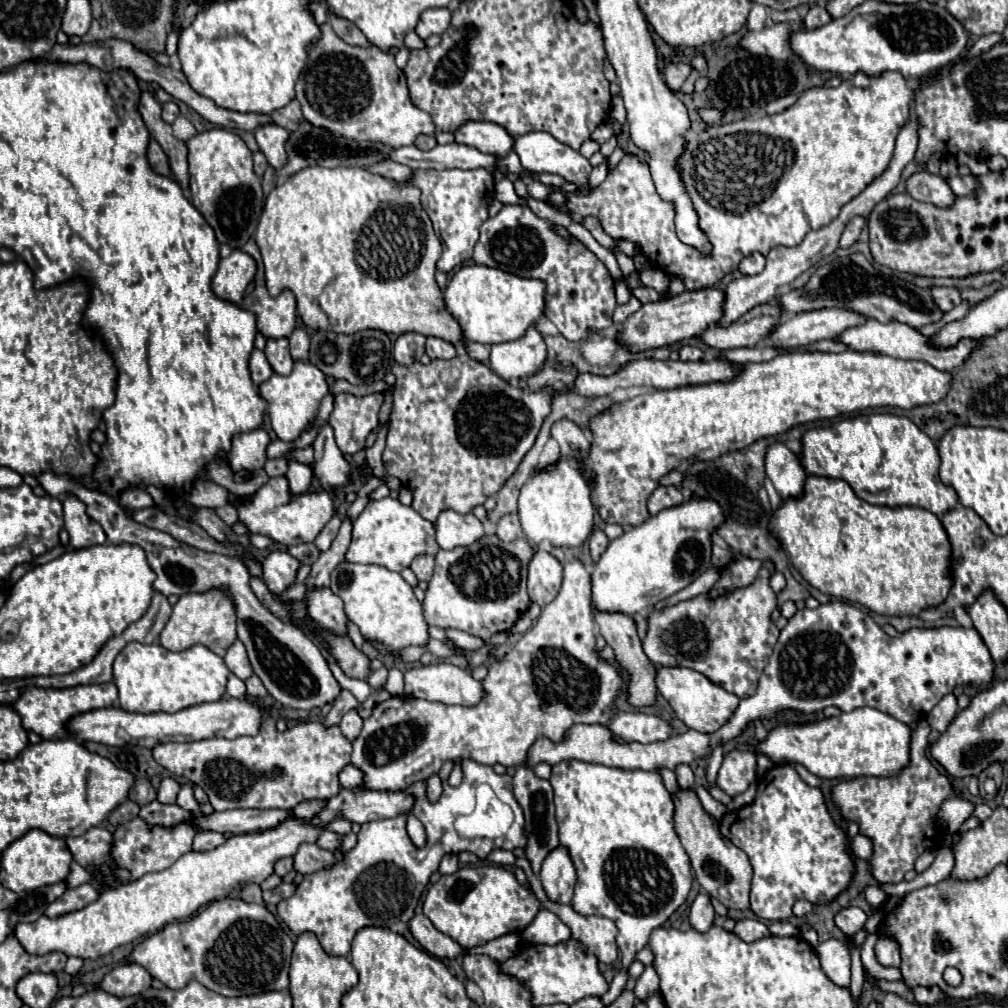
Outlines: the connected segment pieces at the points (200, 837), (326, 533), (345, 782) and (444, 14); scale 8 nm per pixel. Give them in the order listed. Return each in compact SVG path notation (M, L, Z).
M198 832L194 836L194 848L198 852L204 852L204 848L216 848L216 844L224 844L224 834L220 832Z
M334 514L334 518L326 524L326 528L320 532L320 536L318 536L316 542L314 542L314 544L320 548L320 552L326 552L326 550L330 548L332 540L336 538L336 532L338 532L340 524L342 524L342 518L340 518L338 514Z
M346 766L342 772L340 772L340 784L342 788L356 788L360 786L360 772L356 772L356 768Z
M428 8L420 14L420 22L416 26L416 34L426 40L432 34L442 34L450 24L448 8Z

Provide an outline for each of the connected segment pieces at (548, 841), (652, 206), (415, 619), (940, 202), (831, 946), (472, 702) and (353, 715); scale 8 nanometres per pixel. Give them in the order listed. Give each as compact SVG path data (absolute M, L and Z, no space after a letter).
M518 766L516 774L514 774L514 798L520 804L522 812L524 812L524 836L526 836L526 846L524 846L524 854L534 870L534 874L540 874L540 866L544 862L544 858L560 846L558 840L558 826L556 826L556 818L554 818L554 796L552 796L552 786L548 784L548 780L536 778L534 772L526 766Z
M858 72L848 80L842 80L836 88L820 86L806 90L794 106L780 114L744 118L712 126L698 136L690 136L688 148L680 158L680 170L684 172L684 186L696 204L696 212L700 212L700 228L704 228L712 240L714 248L710 256L700 256L676 240L672 204L664 204L664 200L656 196L656 188L648 176L648 164L630 154L620 160L616 170L612 170L594 192L586 192L586 188L582 188L582 194L568 194L568 210L576 222L582 222L584 216L598 216L604 232L614 240L626 238L640 242L642 252L650 256L650 262L656 264L656 268L682 278L686 290L700 290L716 284L726 272L736 270L744 256L752 252L768 254L770 248L780 244L796 246L810 230L830 224L846 202L858 196L888 168L900 126L910 120L912 100L914 90L898 72L882 72L880 76Z
M342 562L334 568L332 572L332 592L336 592L344 600L344 612L348 620L352 620L364 638L368 640L380 640L384 642L390 650L402 650L406 646L422 646L428 640L428 624L424 620L422 604L414 596L412 586L398 574L392 572L380 564L352 564L352 562Z
M926 170L916 172L908 178L908 194L920 202L930 202L938 208L950 208L956 200L952 188L940 178Z
M826 940L816 946L816 956L820 960L820 966L824 974L838 986L848 988L850 986L850 952L848 944L842 944L840 940Z
M450 662L412 668L404 674L404 682L404 696L432 702L476 706L484 698L482 684Z
M350 710L350 712L344 716L344 720L342 720L342 724L340 724L340 730L342 730L342 734L344 734L350 742L356 740L356 736L358 736L360 730L362 730L362 718L358 716L356 710Z

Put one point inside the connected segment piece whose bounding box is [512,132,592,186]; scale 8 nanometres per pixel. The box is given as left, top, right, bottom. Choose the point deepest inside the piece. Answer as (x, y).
(537, 151)

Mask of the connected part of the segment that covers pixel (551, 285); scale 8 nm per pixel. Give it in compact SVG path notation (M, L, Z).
M508 204L502 210L488 218L480 226L480 238L474 246L474 260L476 264L492 266L520 278L536 278L546 284L544 296L544 316L558 328L558 332L568 340L584 340L588 338L588 330L602 330L612 324L612 312L616 308L614 296L614 280L608 268L574 236L564 238L554 230L554 222L538 218L528 206L524 204Z

